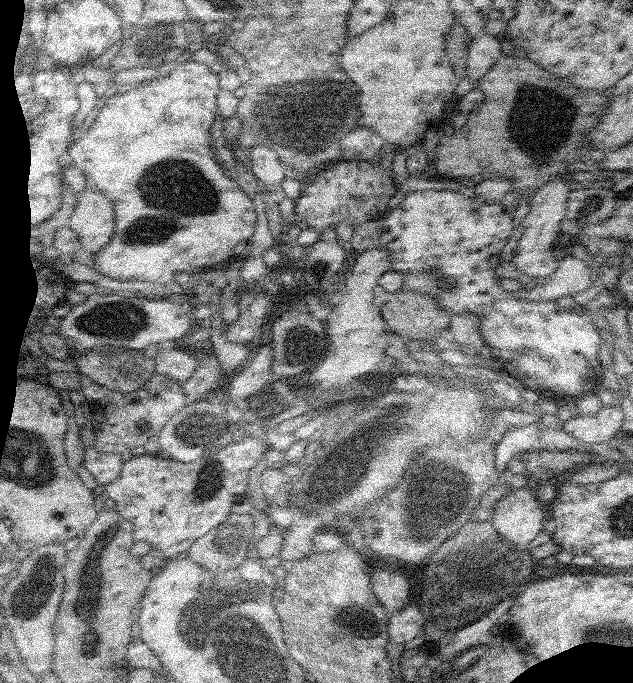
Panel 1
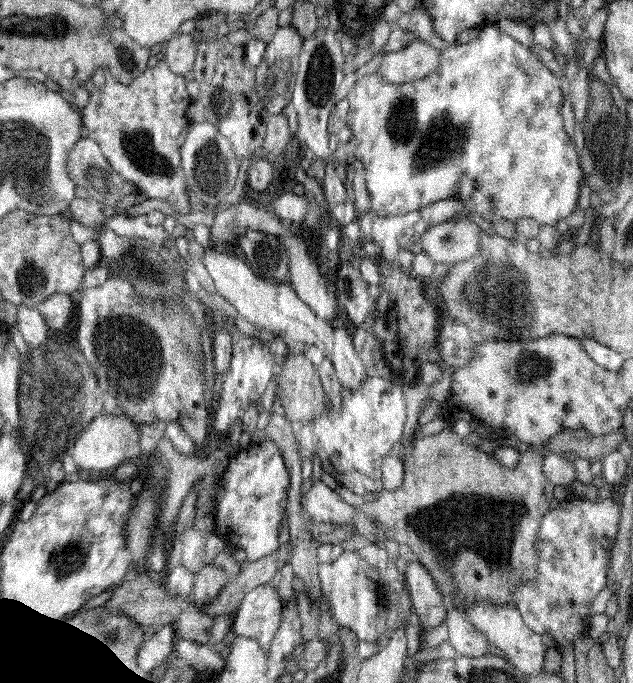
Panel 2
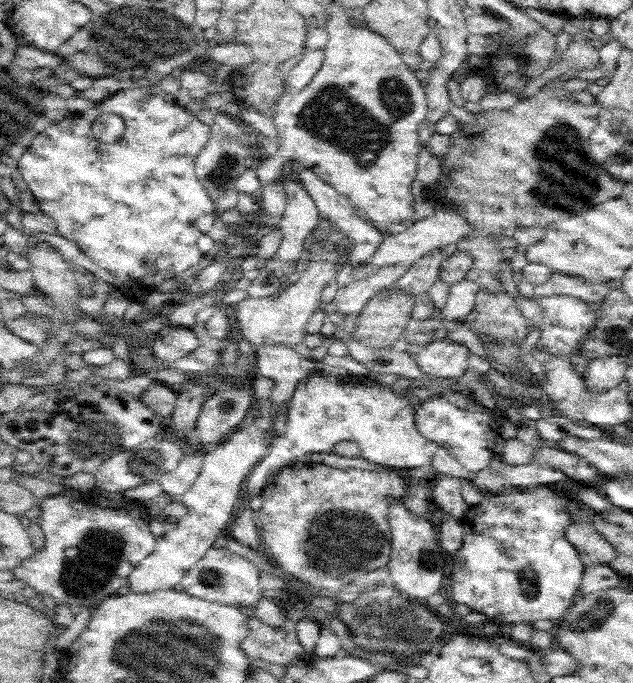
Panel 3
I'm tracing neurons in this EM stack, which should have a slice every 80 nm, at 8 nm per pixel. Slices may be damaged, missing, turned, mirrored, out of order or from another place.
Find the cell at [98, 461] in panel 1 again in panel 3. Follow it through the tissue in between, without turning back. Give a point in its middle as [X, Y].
[11, 498]

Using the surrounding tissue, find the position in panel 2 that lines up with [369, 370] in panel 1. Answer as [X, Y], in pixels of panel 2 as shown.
[239, 315]

